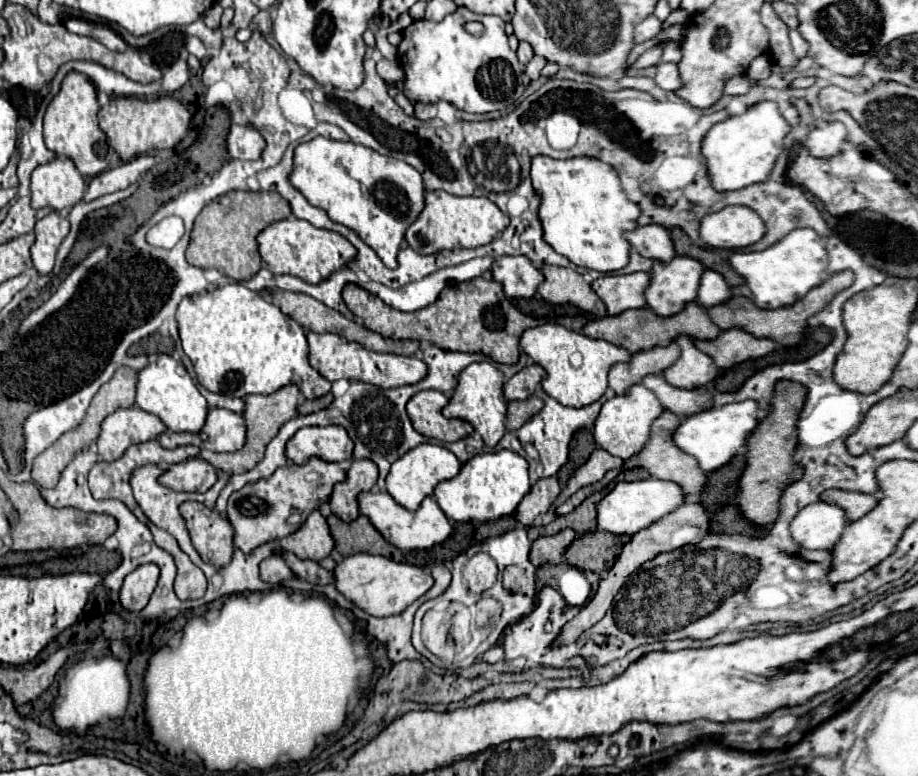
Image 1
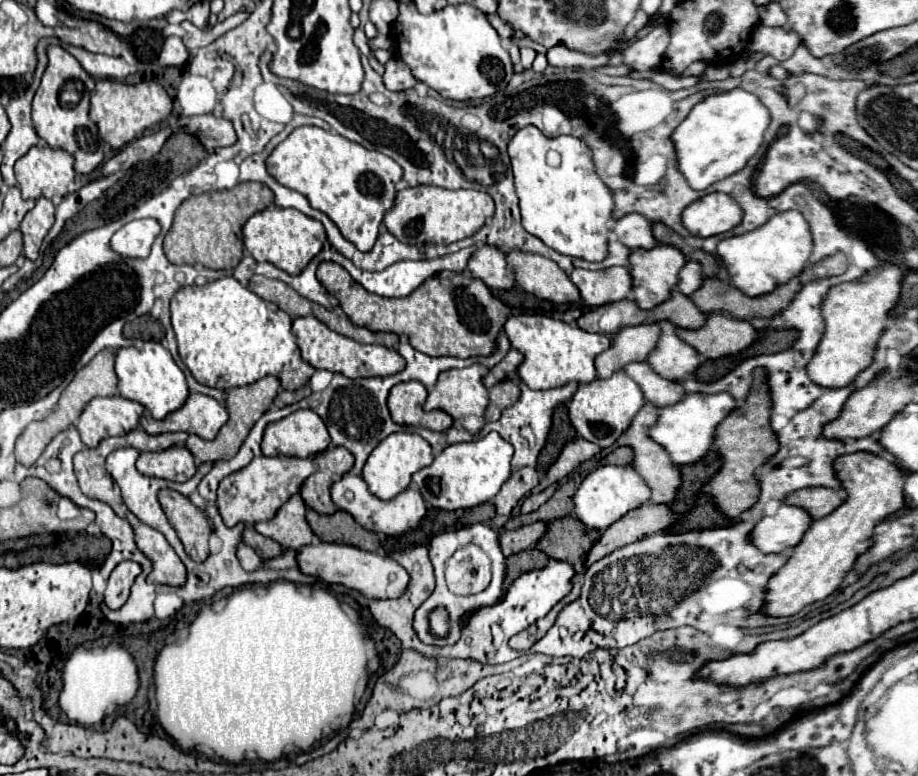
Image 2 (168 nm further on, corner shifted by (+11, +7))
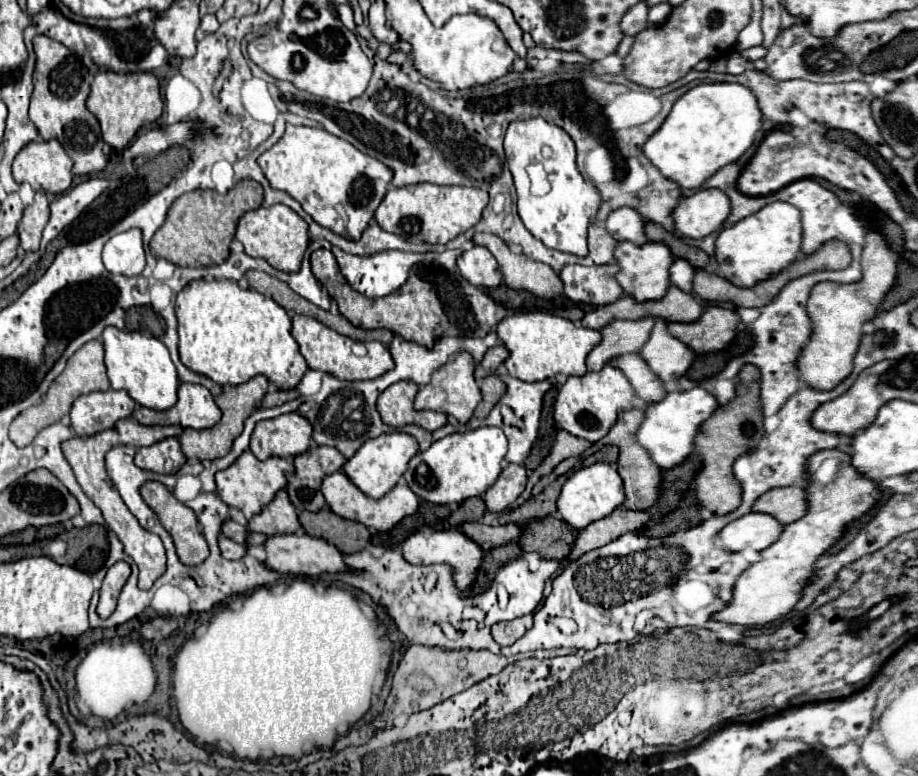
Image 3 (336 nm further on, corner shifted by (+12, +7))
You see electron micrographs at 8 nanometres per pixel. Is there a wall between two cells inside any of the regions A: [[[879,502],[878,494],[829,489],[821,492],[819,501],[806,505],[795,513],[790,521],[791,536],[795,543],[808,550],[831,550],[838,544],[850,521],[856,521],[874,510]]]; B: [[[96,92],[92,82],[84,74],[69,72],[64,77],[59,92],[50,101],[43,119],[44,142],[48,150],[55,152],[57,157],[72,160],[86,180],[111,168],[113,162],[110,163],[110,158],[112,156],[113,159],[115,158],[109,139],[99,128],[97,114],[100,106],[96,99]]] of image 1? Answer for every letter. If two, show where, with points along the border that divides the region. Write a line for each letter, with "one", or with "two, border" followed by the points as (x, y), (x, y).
A: two, border (819, 500), (822, 499), (828, 503), (839, 505), (850, 520)
B: one

